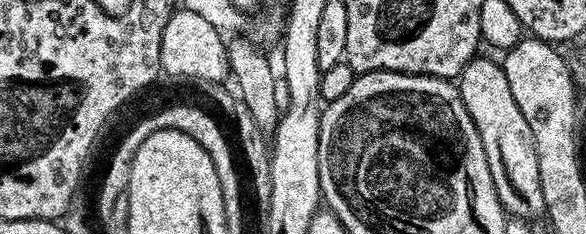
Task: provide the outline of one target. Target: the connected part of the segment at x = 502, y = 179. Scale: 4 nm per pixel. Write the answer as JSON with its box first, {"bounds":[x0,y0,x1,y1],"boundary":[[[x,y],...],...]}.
{"bounds":[458,54,543,218],"boundary":[[[483,54],[477,55],[460,72],[458,87],[462,102],[482,138],[500,203],[516,218],[543,217],[542,182],[530,122],[522,118],[522,110],[518,110],[518,102],[514,102],[514,94],[510,94],[510,82],[506,82],[503,67],[497,61],[495,64],[487,60]]]}

